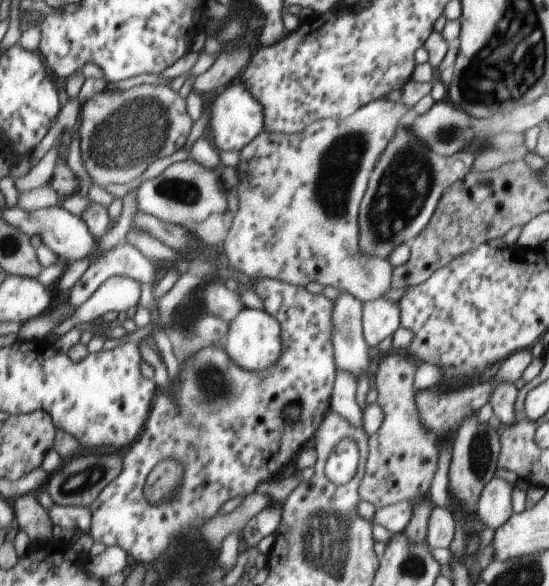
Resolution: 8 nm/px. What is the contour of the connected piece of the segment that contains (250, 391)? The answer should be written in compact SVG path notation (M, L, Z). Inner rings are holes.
M259 279L257 282L256 294L262 299L264 308L267 313L273 312L273 317L277 321L281 320L281 324L285 324L285 340L289 340L289 352L285 352L285 360L280 362L273 368L267 371L245 371L241 369L231 358L228 356L225 350L216 347L203 348L199 352L189 356L181 366L183 366L183 372L181 372L181 384L175 386L175 396L171 398L171 404L175 404L179 410L165 410L165 396L157 396L157 412L153 410L153 420L149 420L149 432L145 432L145 436L141 436L141 444L137 442L137 448L129 448L129 452L124 454L124 471L117 476L112 483L108 485L103 491L103 494L99 497L99 502L92 508L94 513L94 524L91 535L95 540L95 543L102 543L107 547L120 547L134 562L142 563L155 563L159 558L163 558L171 544L177 540L179 534L187 534L189 530L195 530L195 526L201 522L201 520L207 520L211 518L219 508L221 504L225 504L229 498L235 496L246 497L247 494L257 492L256 486L260 483L265 483L269 486L269 482L275 482L276 476L282 471L285 465L287 465L303 448L303 444L315 434L315 430L319 427L319 424L324 423L323 418L327 418L327 412L329 412L329 394L331 394L331 388L333 388L333 380L335 380L335 364L333 361L333 348L331 342L329 342L329 335L332 332L332 309L333 302L327 300L322 294L311 294L307 292L305 287L298 285L291 285L284 281L276 279ZM294 405L298 407L299 417L296 421L289 421L284 415L285 410ZM167 458L173 458L173 460L179 460L183 466L185 466L185 478L183 478L183 484L181 484L181 492L175 492L171 496L169 502L161 504L161 508L151 508L151 503L145 497L144 487L149 477L149 474L155 468L155 464L159 464L161 460L167 460Z

